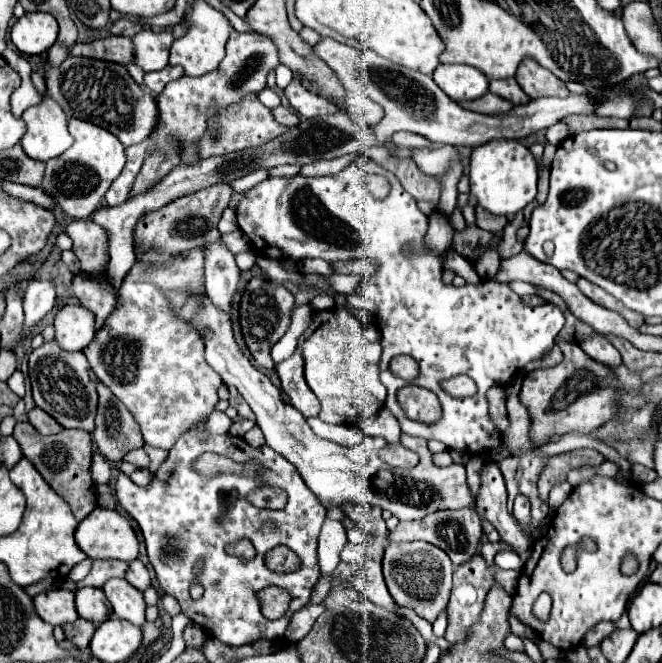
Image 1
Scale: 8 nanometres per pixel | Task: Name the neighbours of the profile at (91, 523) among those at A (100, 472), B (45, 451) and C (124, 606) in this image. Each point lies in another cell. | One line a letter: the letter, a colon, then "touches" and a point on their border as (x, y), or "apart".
A: apart
B: touches (88, 514)
C: apart

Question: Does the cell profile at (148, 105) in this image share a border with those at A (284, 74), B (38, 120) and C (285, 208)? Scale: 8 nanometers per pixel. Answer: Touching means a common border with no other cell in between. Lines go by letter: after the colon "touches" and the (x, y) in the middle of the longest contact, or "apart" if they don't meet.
A: apart
B: touches (59, 105)
C: apart

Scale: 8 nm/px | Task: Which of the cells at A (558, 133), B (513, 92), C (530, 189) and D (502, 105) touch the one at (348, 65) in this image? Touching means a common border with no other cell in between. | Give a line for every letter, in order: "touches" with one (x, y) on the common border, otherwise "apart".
A: touches (554, 123)
B: touches (522, 104)
C: touches (497, 139)
D: touches (484, 113)

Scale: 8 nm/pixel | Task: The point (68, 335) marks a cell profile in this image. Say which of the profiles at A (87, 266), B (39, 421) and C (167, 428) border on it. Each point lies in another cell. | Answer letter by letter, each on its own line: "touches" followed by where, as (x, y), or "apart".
A: apart
B: apart
C: touches (90, 342)

